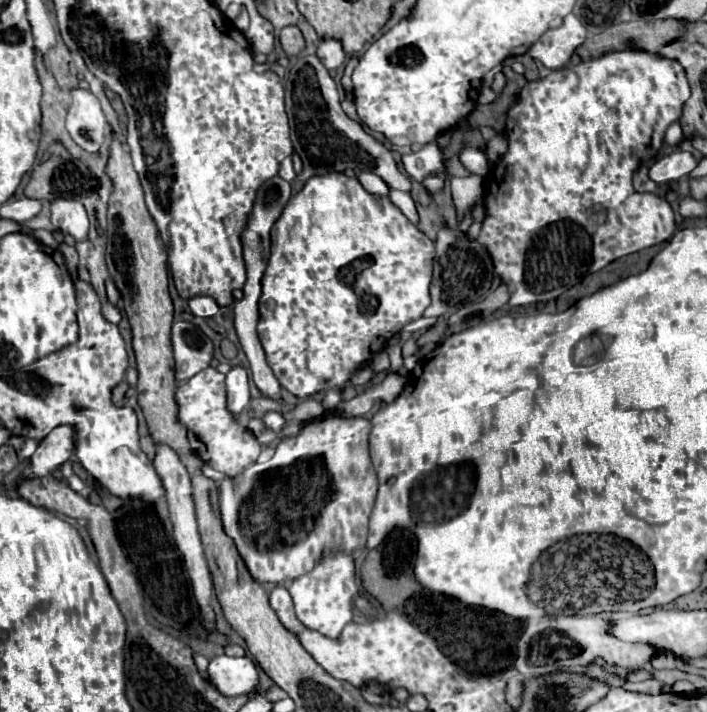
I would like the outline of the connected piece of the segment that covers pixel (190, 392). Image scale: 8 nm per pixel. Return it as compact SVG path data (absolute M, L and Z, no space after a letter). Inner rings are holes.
M207 367L193 375L189 381L181 383L177 387L177 405L179 405L179 417L189 429L189 441L195 453L213 469L223 471L229 477L239 475L247 465L255 463L261 445L257 439L245 429L233 413L227 409L227 393L225 393L225 375L221 375L217 369Z

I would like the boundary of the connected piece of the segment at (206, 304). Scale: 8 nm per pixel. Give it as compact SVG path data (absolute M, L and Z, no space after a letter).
M197 295L197 297L191 297L189 299L189 309L193 315L197 317L213 317L219 313L219 305L213 297L207 297L207 295Z

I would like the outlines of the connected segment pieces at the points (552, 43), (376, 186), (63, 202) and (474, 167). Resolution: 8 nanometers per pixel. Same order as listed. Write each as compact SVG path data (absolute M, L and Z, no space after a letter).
M567 15L563 23L541 35L537 43L529 47L529 55L539 59L547 69L563 69L569 65L575 49L585 41L587 31L575 15Z
M363 171L359 175L359 181L373 195L379 195L379 197L387 197L389 195L389 185L385 185L385 181L381 181L381 177L377 177L371 171Z
M59 197L57 201L51 201L49 211L51 211L51 223L59 231L73 235L75 241L87 239L89 215L87 215L83 203L75 201L75 199L63 199L63 197Z
M465 147L461 151L461 163L475 175L487 175L489 171L489 161L485 157L485 153L481 149L476 149L473 147Z

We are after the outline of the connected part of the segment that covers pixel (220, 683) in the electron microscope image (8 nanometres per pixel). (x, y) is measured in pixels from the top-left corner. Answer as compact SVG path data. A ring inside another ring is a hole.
M219 655L209 663L209 681L221 695L251 695L259 687L257 665L249 657Z

